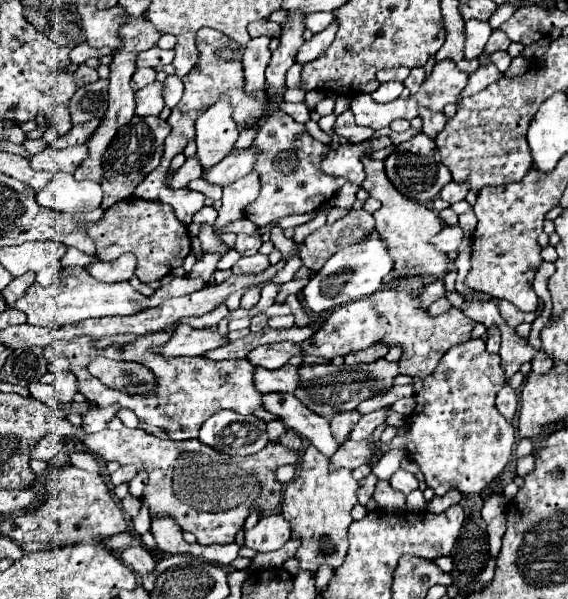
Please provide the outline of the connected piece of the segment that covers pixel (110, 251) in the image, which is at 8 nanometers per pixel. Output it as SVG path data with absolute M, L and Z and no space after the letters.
M136 197L114 203L110 209L104 211L100 221L86 227L86 233L94 239L100 261L116 259L122 253L134 253L138 257L136 277L140 281L162 279L172 269L180 267L190 253L188 229L182 221L178 221L172 207L166 203L154 203Z

